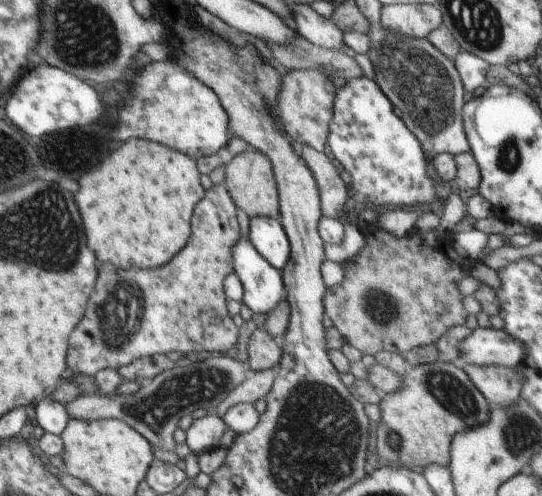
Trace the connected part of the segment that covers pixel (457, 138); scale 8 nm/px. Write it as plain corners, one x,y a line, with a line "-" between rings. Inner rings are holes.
372,25
368,36
371,45
366,54
374,66
374,82
392,105
400,111
402,122
421,142
425,156
434,159
436,155
442,153
452,154
455,157
457,154
471,152
463,125
463,109
466,105
463,101
465,90
455,63
435,49
426,38
406,36
399,30
393,31
390,28
372,27

